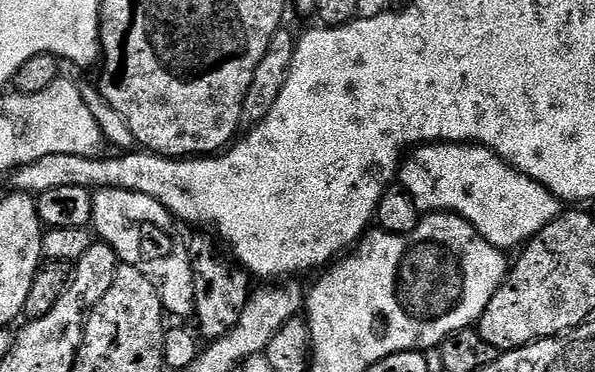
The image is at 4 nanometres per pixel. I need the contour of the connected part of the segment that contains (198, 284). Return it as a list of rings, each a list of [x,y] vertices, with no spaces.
[[[198,236],[194,241],[191,239],[188,244],[192,257],[190,265],[194,271],[193,319],[198,320],[197,331],[200,336],[202,331],[201,339],[206,342],[224,338],[232,330],[232,326],[240,322],[240,314],[244,314],[244,306],[252,291],[252,280],[246,269],[229,259],[226,261],[218,253],[219,245],[211,240],[206,236]]]

